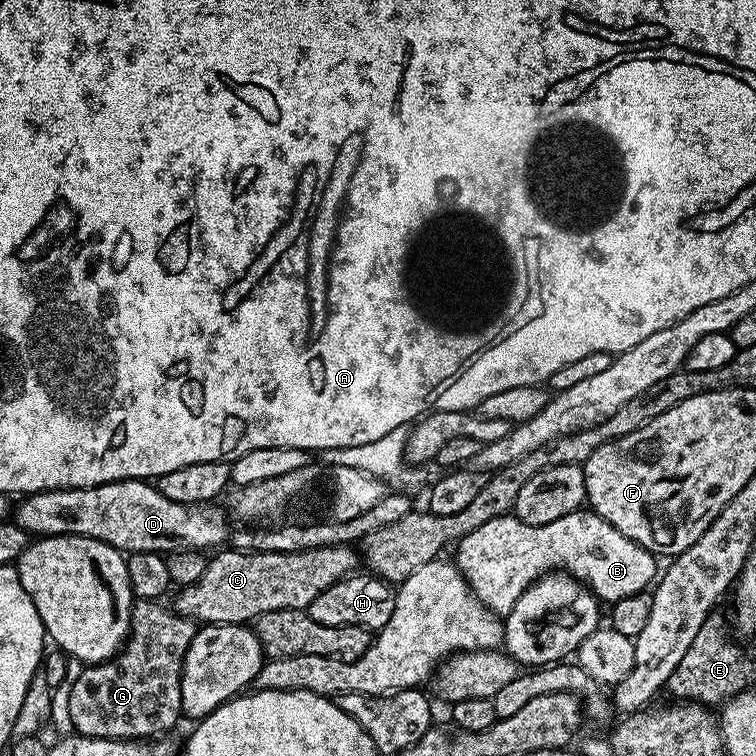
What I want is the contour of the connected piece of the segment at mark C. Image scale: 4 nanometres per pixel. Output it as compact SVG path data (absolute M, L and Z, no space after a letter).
M331 544L328 548L311 548L301 552L249 552L247 550L220 550L209 559L205 573L198 582L177 591L174 607L179 616L206 624L248 624L255 622L270 610L306 610L322 590L334 586L357 571L358 552L347 544Z

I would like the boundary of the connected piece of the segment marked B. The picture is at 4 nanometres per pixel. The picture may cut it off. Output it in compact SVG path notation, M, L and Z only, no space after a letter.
M577 510L562 518L554 518L554 522L546 522L542 526L522 522L514 514L490 518L490 522L463 536L455 545L454 551L454 563L466 578L470 590L491 612L501 618L507 617L514 602L518 602L518 598L530 585L553 572L568 573L580 583L588 585L597 600L609 605L618 603L622 598L630 598L630 594L645 591L658 576L657 557L626 538L626 534L614 530L610 522L591 510Z

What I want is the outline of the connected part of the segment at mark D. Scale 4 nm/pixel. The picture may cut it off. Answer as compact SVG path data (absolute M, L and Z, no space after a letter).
M115 480L93 488L59 488L49 492L33 492L21 500L24 501L17 503L14 508L14 522L23 532L36 538L85 536L106 542L125 554L167 554L180 548L216 550L230 536L229 517L223 511L220 513L213 508L170 502L170 498L162 498L155 483L146 480Z

